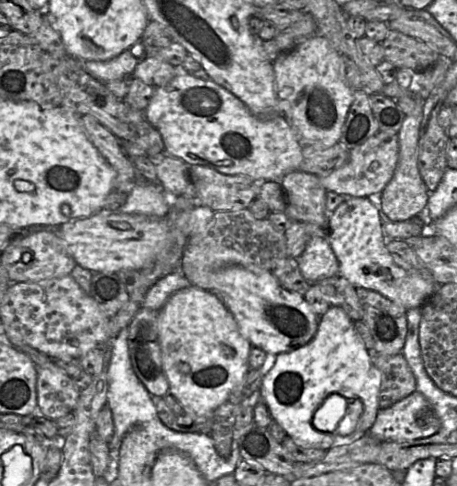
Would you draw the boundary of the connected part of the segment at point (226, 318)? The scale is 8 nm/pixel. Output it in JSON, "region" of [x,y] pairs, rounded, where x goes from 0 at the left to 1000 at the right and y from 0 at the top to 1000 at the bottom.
{"region":[[[414,586],[381,601],[346,638],[346,695],[370,809],[438,860],[466,860],[470,844],[501,823],[510,802],[527,790],[547,761],[549,706],[530,689],[516,658],[486,617],[457,597]]]}

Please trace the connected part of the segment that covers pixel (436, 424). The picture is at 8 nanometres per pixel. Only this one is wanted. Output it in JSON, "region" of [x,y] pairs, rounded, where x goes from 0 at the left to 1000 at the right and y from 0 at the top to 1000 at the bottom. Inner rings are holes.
{"region":[[[915,805],[867,827],[858,835],[829,842],[823,864],[810,881],[807,893],[834,909],[886,909],[919,901],[934,901],[963,885],[963,866],[950,850],[941,829]]]}

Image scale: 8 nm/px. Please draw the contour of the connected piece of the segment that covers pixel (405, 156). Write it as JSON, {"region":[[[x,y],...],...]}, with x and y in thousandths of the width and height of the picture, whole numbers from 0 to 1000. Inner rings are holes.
{"region":[[[923,189],[923,200],[912,202],[912,214],[899,235],[888,237],[871,274],[873,325],[867,350],[849,379],[834,393],[834,426],[838,438],[858,455],[884,455],[908,444],[923,449],[932,467],[945,467],[939,442],[932,442],[939,395],[915,346],[915,290],[917,261],[926,243],[926,212],[937,189]]]}

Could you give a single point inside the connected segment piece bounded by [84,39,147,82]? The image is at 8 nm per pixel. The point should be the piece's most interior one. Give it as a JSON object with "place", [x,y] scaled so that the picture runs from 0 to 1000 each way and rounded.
{"place":[260,138]}

